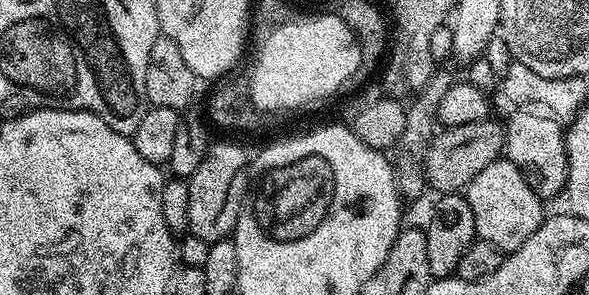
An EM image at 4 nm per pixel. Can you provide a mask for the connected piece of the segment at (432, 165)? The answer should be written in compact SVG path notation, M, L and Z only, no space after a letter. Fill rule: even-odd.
M492 120L441 128L433 136L424 156L424 180L429 190L437 189L435 192L440 195L460 193L467 190L468 184L474 175L478 175L478 171L482 171L482 167L490 167L490 163L501 160L505 152L505 126L500 121Z

